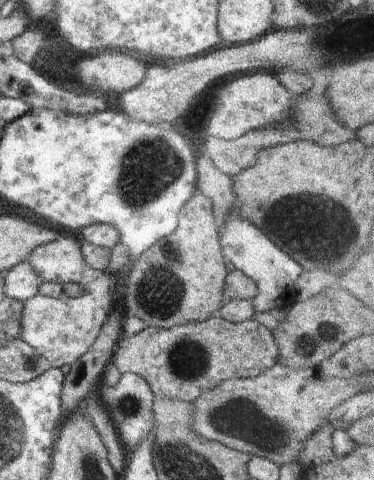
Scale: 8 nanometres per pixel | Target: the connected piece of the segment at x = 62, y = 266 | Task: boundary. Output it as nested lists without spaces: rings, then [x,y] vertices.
[[[74,233],[35,247],[26,260],[43,277],[43,281],[59,284],[72,281],[83,287],[82,295],[77,298],[62,295],[54,299],[38,293],[23,302],[22,339],[36,348],[50,362],[52,368],[72,365],[90,346],[95,345],[101,327],[114,309],[119,278],[107,270],[95,270],[87,266],[81,254],[80,242],[74,237]]]

